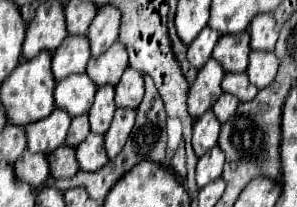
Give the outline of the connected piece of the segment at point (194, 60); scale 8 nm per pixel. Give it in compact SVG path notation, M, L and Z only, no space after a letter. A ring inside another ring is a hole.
M203 28L203 32L199 32L199 36L187 48L189 64L199 70L211 58L211 52L213 52L217 40L219 40L217 32L213 32L211 28Z

